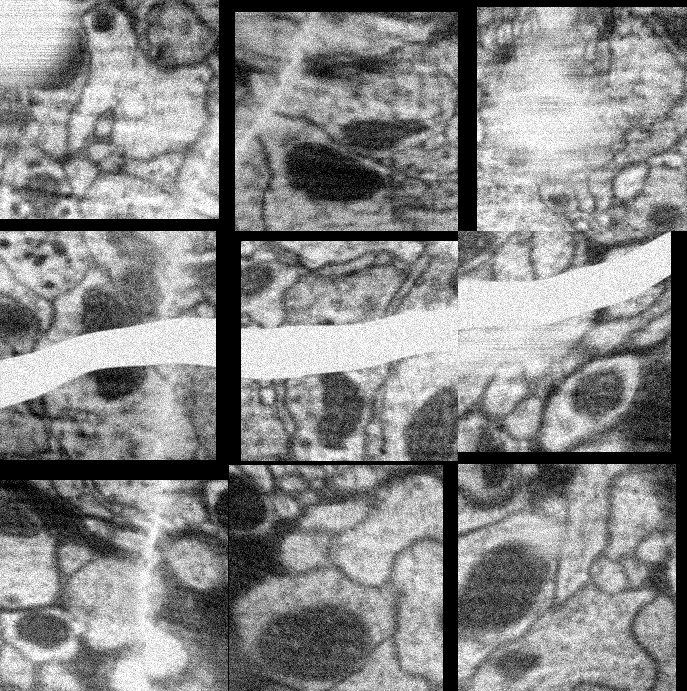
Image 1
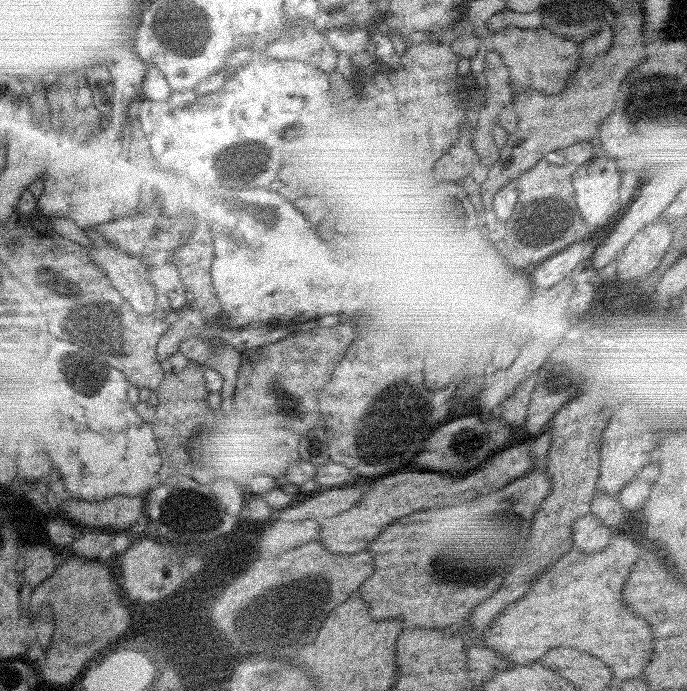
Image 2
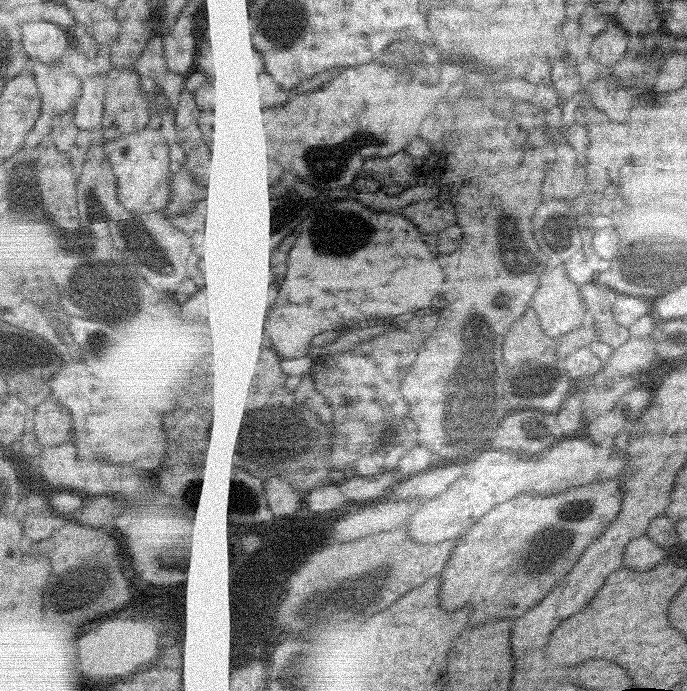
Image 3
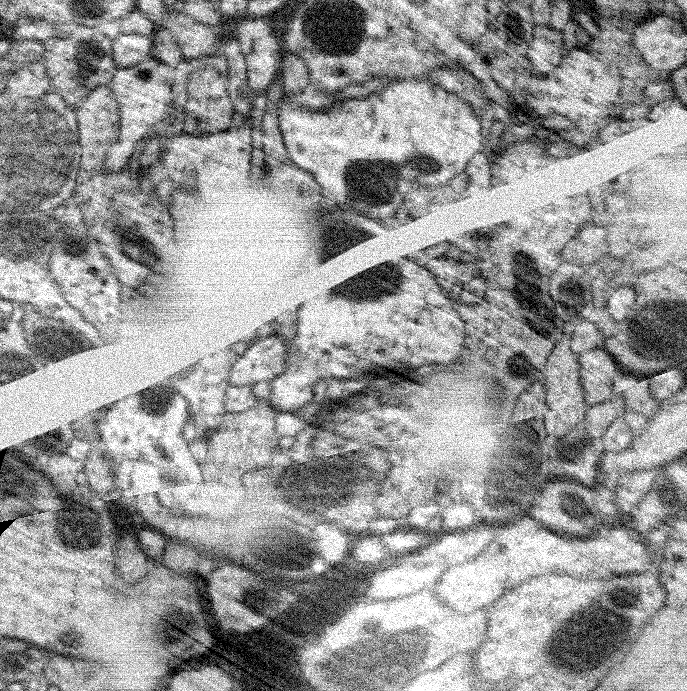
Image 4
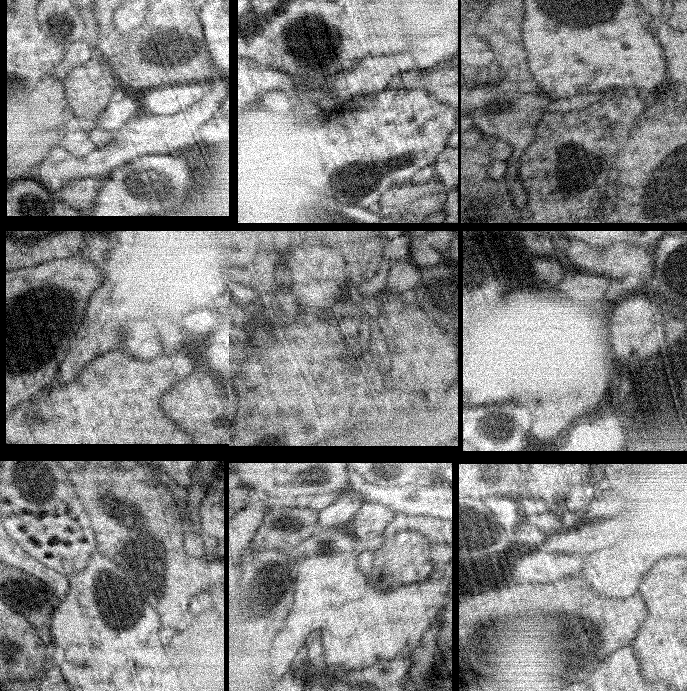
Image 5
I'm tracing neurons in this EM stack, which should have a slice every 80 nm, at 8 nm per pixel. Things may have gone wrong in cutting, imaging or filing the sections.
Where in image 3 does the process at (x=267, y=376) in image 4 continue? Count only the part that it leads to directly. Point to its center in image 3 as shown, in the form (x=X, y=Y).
(x=198, y=307)

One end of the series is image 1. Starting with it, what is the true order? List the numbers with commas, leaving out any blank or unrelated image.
1, 5, 2, 4, 3

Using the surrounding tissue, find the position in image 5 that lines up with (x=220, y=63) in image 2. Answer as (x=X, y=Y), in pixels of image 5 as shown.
(x=350, y=82)

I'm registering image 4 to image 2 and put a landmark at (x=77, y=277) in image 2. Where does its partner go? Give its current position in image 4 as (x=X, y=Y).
(x=168, y=256)

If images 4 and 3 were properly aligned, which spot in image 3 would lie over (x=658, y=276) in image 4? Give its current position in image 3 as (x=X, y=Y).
(x=643, y=215)

